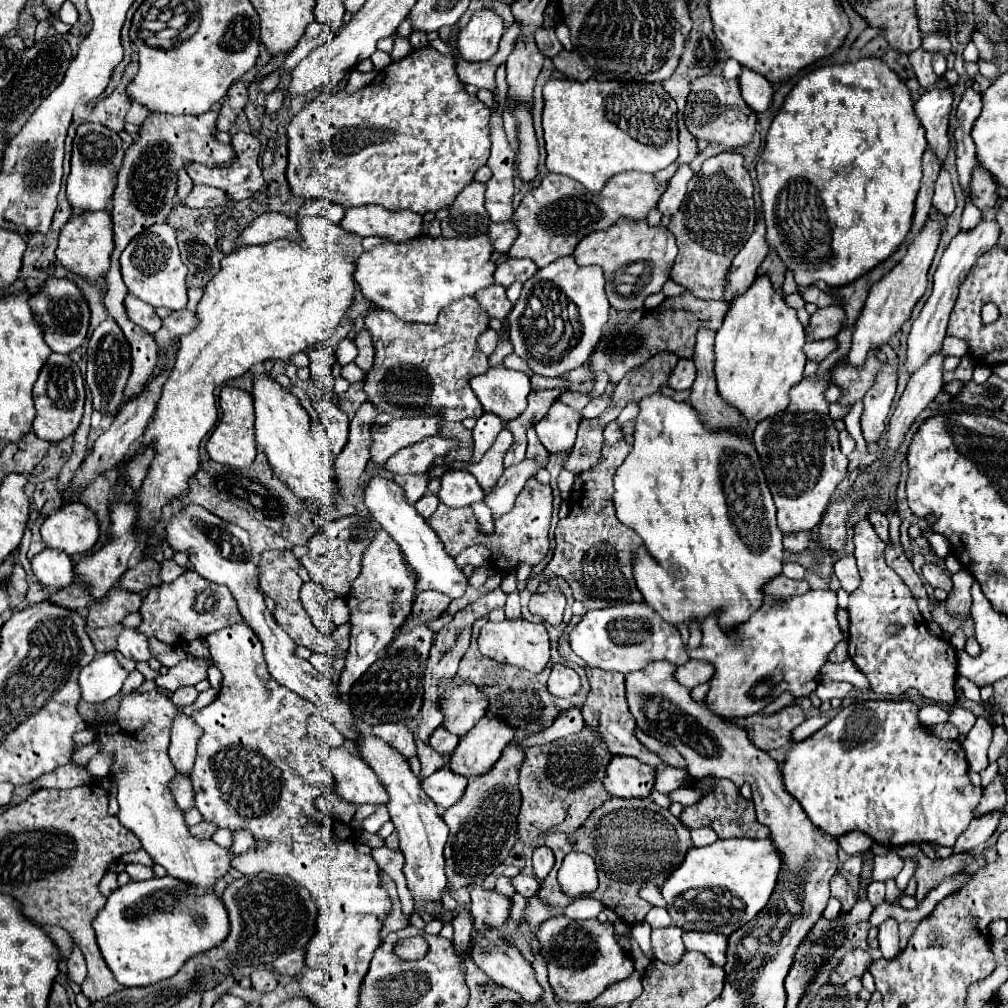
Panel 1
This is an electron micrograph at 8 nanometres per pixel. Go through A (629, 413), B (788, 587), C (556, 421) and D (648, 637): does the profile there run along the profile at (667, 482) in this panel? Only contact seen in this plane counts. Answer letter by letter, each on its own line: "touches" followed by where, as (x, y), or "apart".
A: touches (638, 410)
B: touches (769, 580)
C: apart
D: touches (659, 614)

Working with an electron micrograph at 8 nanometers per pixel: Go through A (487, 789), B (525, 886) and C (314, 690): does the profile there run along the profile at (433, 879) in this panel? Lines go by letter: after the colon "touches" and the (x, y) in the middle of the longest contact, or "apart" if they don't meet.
A: touches (443, 850)
B: apart
C: touches (355, 734)

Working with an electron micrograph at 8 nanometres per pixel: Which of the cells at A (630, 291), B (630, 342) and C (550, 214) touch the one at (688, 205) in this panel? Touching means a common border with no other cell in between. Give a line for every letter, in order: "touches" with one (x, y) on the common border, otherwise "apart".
A: touches (677, 249)
B: touches (702, 298)
C: apart

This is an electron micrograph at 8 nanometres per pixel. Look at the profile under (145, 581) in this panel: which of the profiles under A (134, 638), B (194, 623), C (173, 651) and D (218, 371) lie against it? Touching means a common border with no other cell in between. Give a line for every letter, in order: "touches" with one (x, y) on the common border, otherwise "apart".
A: apart
B: touches (151, 586)
C: apart
D: touches (121, 576)

